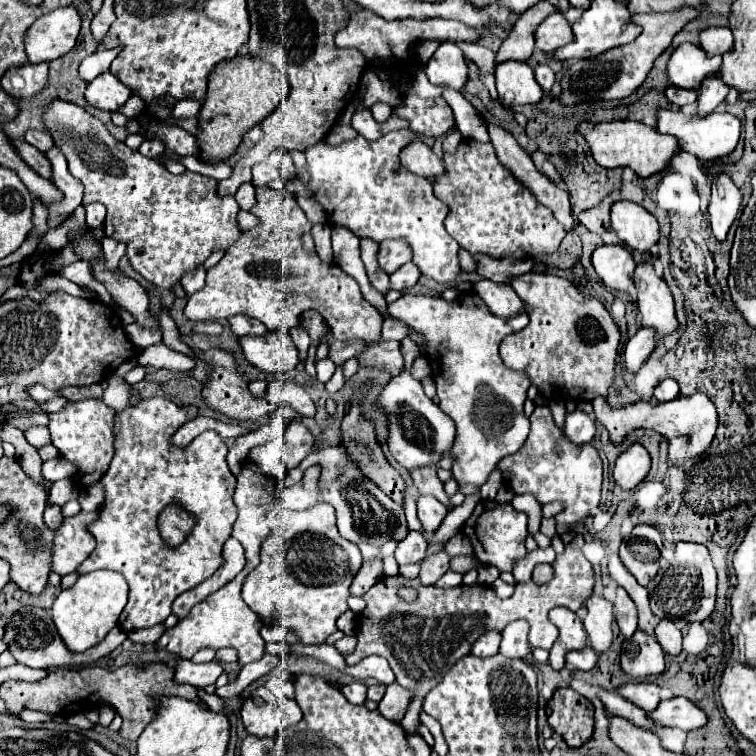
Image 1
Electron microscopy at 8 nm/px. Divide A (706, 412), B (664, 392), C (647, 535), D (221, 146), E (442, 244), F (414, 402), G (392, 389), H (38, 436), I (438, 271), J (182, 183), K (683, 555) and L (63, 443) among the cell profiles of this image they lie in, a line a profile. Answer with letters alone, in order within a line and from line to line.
A
B
C
D
E I
F G
H
J
K
L

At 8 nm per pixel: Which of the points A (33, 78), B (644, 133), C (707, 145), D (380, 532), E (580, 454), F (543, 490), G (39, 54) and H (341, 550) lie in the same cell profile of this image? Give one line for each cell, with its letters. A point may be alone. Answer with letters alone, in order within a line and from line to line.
A
B
C
D
E F
G
H

